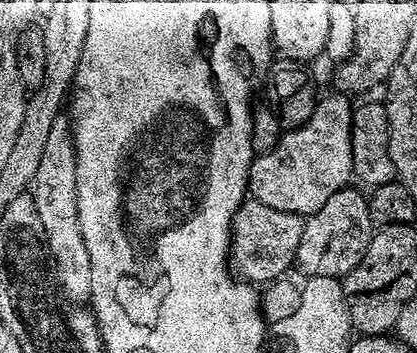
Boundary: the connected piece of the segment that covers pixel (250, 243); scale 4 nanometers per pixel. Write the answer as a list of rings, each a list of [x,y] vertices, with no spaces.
[[[248,197],[239,205],[231,221],[230,269],[242,281],[252,284],[268,284],[282,279],[288,273],[286,270],[295,266],[303,224],[304,219],[298,214],[277,212],[277,208],[269,208],[269,204]]]

